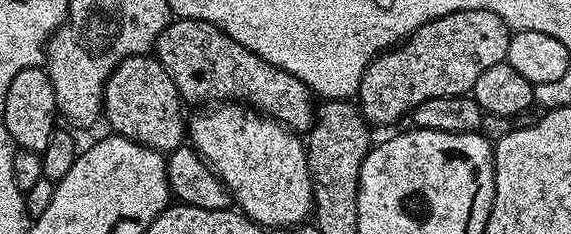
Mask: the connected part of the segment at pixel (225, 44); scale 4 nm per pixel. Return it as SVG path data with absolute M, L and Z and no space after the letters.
M186 17L170 20L169 26L161 32L157 40L155 56L167 71L167 75L171 75L182 102L189 104L190 101L191 104L197 105L193 107L205 107L210 103L233 103L240 99L256 112L273 118L274 121L278 121L286 129L291 129L298 135L308 134L313 128L315 97L311 90L299 79L295 79L295 75L282 69L276 69L259 55L247 51L247 47L235 43L231 35L227 35L211 23Z

